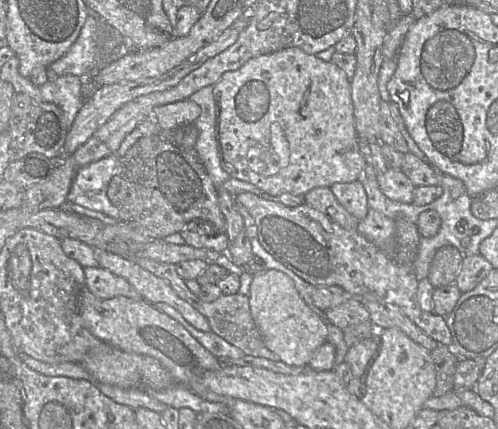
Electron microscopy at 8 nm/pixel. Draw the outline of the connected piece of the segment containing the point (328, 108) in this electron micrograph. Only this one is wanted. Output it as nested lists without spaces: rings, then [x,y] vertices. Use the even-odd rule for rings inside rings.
[[[298,47],[283,49],[261,55],[247,61],[241,68],[224,73],[214,85],[216,136],[222,168],[231,178],[251,183],[273,196],[284,193],[303,195],[318,187],[331,187],[335,183],[349,183],[359,179],[367,162],[360,152],[359,139],[355,129],[350,80],[345,72],[331,61],[324,61],[315,55],[307,54]]]

